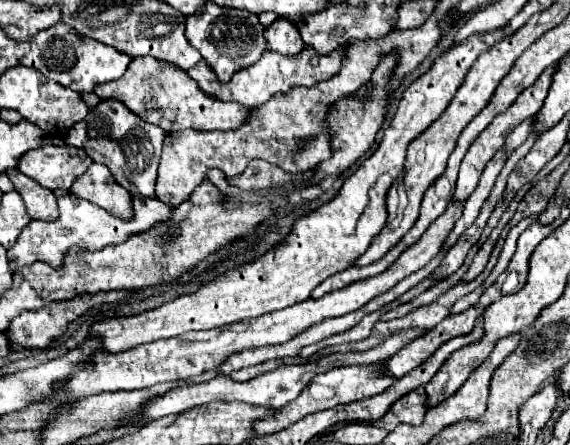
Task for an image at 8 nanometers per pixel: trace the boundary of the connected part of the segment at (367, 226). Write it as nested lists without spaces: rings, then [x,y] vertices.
[[[471,35],[465,43],[455,43],[451,49],[443,51],[433,67],[413,81],[403,93],[397,113],[387,127],[377,151],[373,157],[365,159],[357,173],[353,173],[337,193],[333,201],[315,209],[313,213],[301,217],[291,235],[267,251],[263,257],[253,263],[241,265],[233,271],[227,271],[213,283],[201,287],[197,293],[179,297],[171,303],[161,305],[159,309],[147,311],[135,317],[117,317],[117,319],[101,319],[93,323],[91,333],[103,339],[105,351],[119,353],[143,343],[177,337],[187,331],[213,329],[229,323],[237,323],[241,319],[251,319],[265,315],[269,311],[285,309],[299,301],[311,297],[311,291],[323,283],[323,279],[349,269],[369,247],[375,235],[387,223],[387,191],[393,181],[403,171],[405,153],[409,143],[421,135],[451,103],[457,89],[461,87],[467,71],[475,63],[475,59],[487,49],[487,43],[481,41],[479,35]]]

